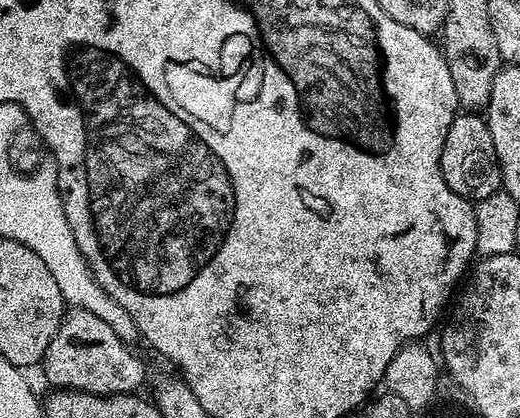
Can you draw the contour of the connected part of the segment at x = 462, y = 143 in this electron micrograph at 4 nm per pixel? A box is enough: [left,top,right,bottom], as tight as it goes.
[441,114,503,202]

